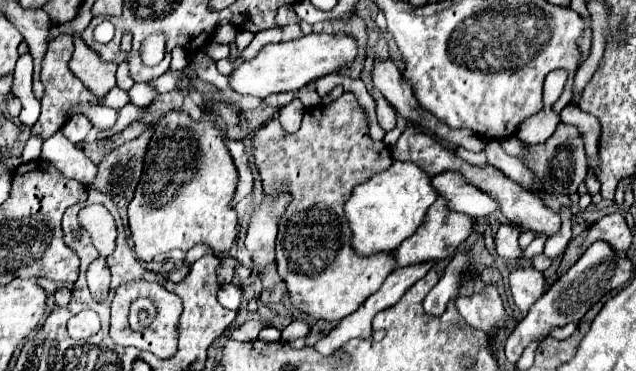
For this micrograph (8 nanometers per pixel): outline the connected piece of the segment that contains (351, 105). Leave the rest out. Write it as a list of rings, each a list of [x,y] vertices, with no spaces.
[[[344,92],[332,104],[320,104],[304,112],[304,120],[298,132],[286,132],[278,120],[264,124],[254,136],[254,164],[262,178],[262,188],[268,198],[276,192],[288,192],[292,196],[286,212],[278,222],[276,238],[276,264],[278,274],[286,282],[292,306],[306,312],[310,318],[338,322],[352,314],[360,302],[380,288],[384,278],[394,270],[394,252],[376,252],[360,256],[352,248],[352,230],[344,214],[344,204],[354,186],[364,184],[378,172],[384,172],[392,164],[390,148],[384,142],[374,142],[368,136],[368,124],[364,112],[352,92]]]

